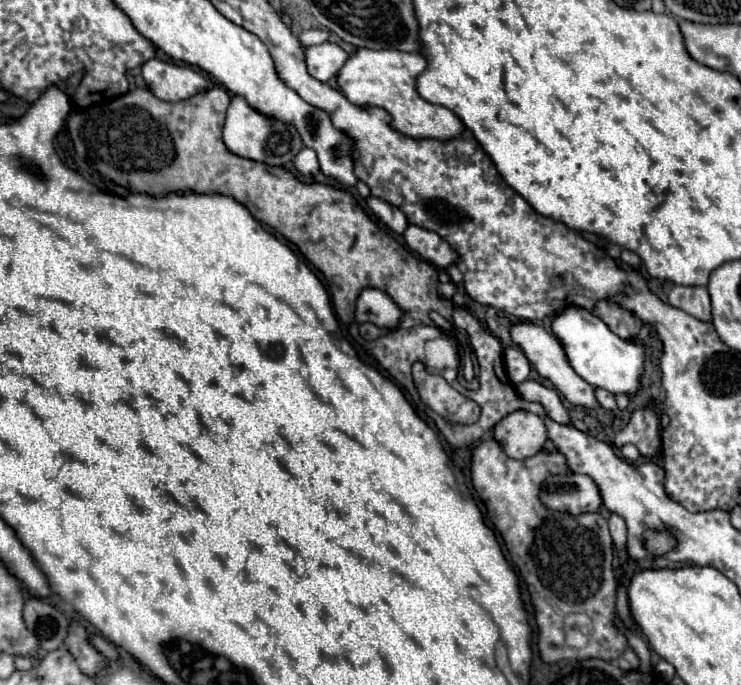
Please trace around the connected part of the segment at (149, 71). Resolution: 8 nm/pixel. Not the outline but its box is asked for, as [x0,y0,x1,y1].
[142,58,208,102]

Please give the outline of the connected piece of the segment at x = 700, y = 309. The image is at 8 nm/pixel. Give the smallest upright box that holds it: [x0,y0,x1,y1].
[668,286,710,320]

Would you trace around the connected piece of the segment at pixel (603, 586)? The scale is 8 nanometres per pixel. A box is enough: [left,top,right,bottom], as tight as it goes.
[472,440,628,660]

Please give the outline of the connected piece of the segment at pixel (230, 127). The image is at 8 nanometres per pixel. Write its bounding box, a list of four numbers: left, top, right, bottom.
[224,96,302,166]

